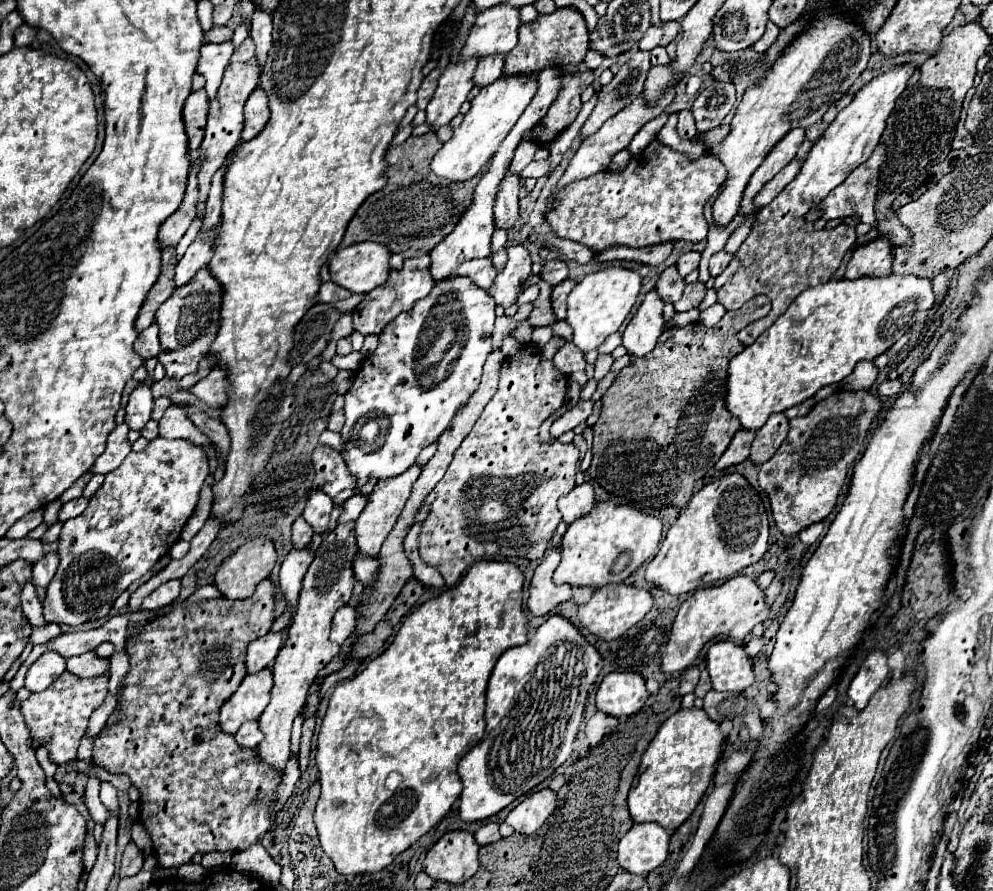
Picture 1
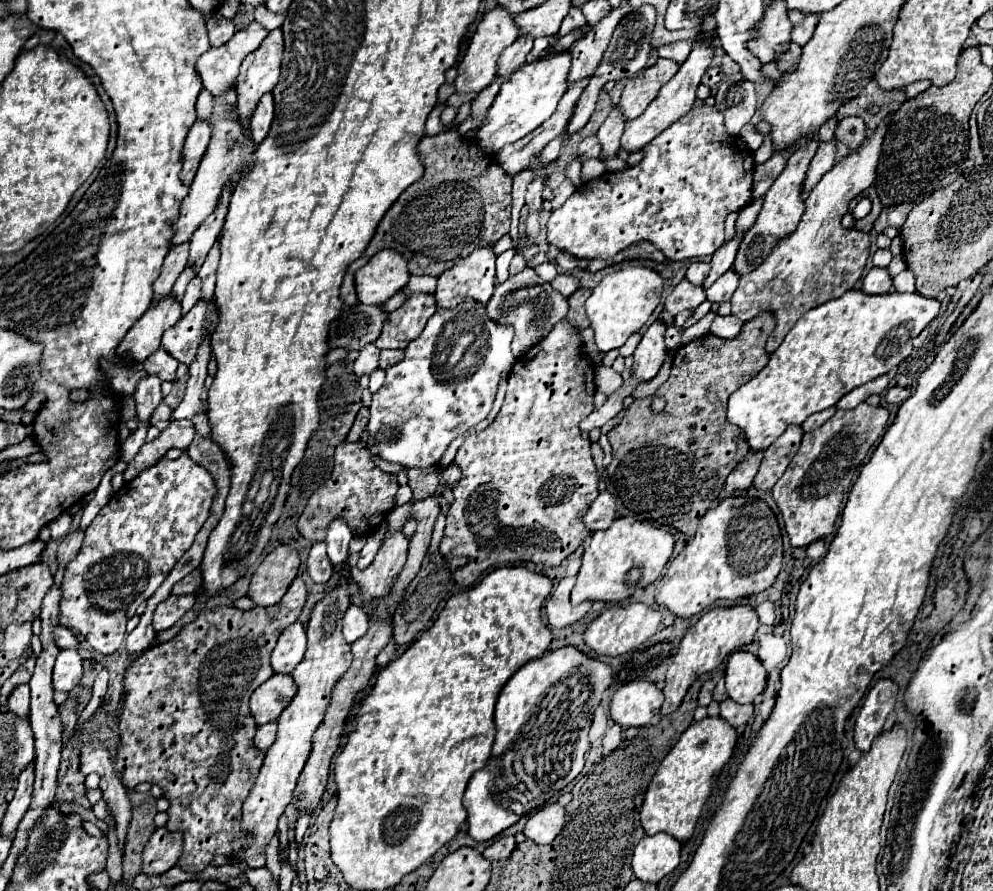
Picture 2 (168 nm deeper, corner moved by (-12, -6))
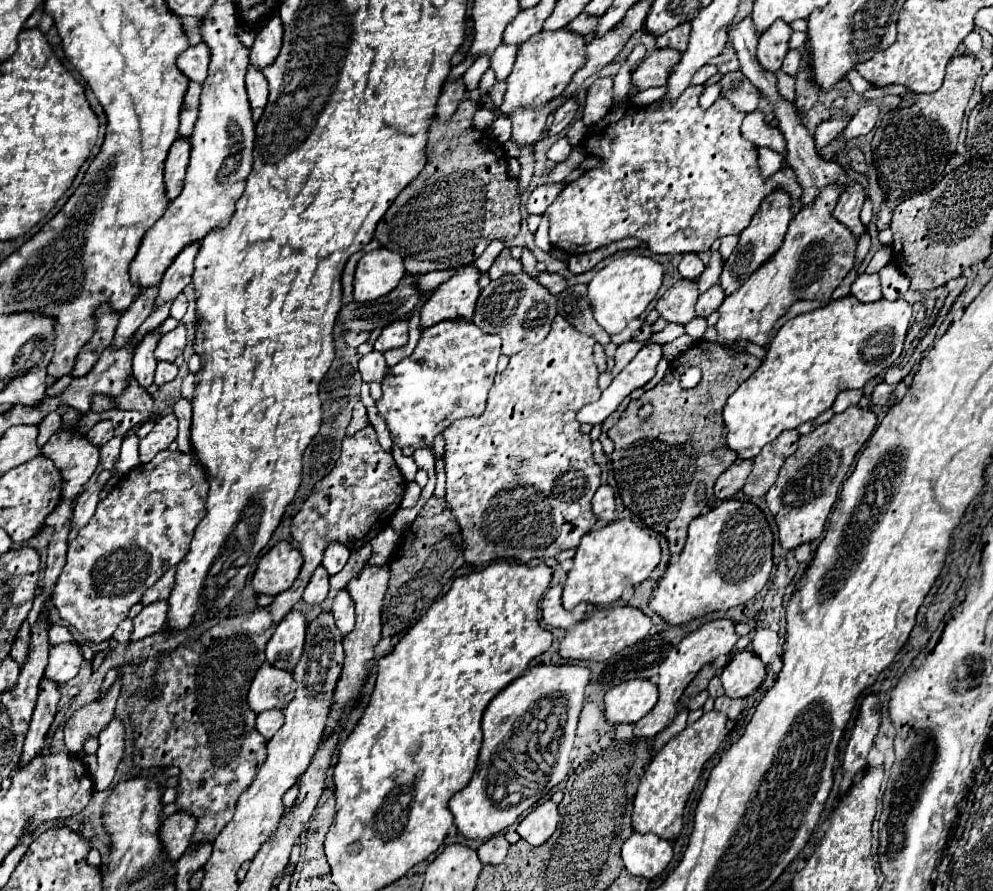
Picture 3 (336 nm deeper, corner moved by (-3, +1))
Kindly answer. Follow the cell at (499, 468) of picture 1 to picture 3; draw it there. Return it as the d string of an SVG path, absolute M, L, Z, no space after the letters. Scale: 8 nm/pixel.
M557 316L553 326L551 326L551 332L547 334L547 338L541 344L529 346L529 348L521 350L519 354L511 356L509 366L501 374L495 376L495 382L489 390L489 400L487 400L485 412L477 418L461 418L461 420L457 420L457 422L453 422L451 426L445 428L445 432L443 432L443 436L445 436L445 470L447 470L445 500L453 508L453 516L457 518L457 522L461 526L463 548L465 548L463 554L465 554L467 564L481 566L481 564L487 564L487 562L493 562L493 560L503 560L503 558L517 558L521 562L529 562L533 558L541 558L541 560L555 558L565 548L577 548L579 540L595 526L597 518L591 512L591 498L601 484L601 468L593 460L593 450L591 450L593 440L589 438L589 434L581 432L581 424L575 418L579 408L583 408L585 404L595 402L601 396L601 390L597 388L599 370L597 370L595 360L593 360L595 342L597 342L595 338L577 332L567 320Z

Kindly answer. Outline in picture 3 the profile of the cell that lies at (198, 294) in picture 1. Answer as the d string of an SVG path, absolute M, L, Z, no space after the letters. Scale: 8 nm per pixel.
M179 324L173 332L163 334L159 340L159 346L155 350L155 358L163 360L163 362L173 362L179 354L183 354L185 334L187 334L187 330L183 324Z

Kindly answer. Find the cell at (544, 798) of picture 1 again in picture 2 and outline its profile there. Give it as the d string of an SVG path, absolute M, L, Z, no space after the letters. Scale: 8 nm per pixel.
M552 803L534 813L526 821L524 835L540 845L546 845L554 841L562 827L564 827L564 807L560 803Z

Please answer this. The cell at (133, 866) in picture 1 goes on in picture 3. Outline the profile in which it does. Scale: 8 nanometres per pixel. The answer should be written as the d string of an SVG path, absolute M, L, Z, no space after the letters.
M177 812L163 822L159 836L165 844L165 852L173 860L179 860L183 856L183 852L189 848L195 826L197 826L197 818L187 812Z

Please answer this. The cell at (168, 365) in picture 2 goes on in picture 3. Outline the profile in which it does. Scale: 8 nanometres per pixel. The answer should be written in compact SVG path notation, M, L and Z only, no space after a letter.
M157 362L157 370L155 370L155 384L163 386L171 380L175 380L177 376L177 364L173 362Z

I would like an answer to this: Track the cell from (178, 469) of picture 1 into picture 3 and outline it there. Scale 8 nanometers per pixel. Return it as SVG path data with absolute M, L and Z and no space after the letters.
M163 450L151 462L131 470L125 480L119 480L113 492L99 502L91 522L79 530L77 538L69 542L67 564L57 578L53 604L63 620L67 620L89 642L109 640L133 604L141 602L143 592L153 586L169 568L177 566L189 552L193 532L205 518L205 500L209 484L203 470L189 454Z

